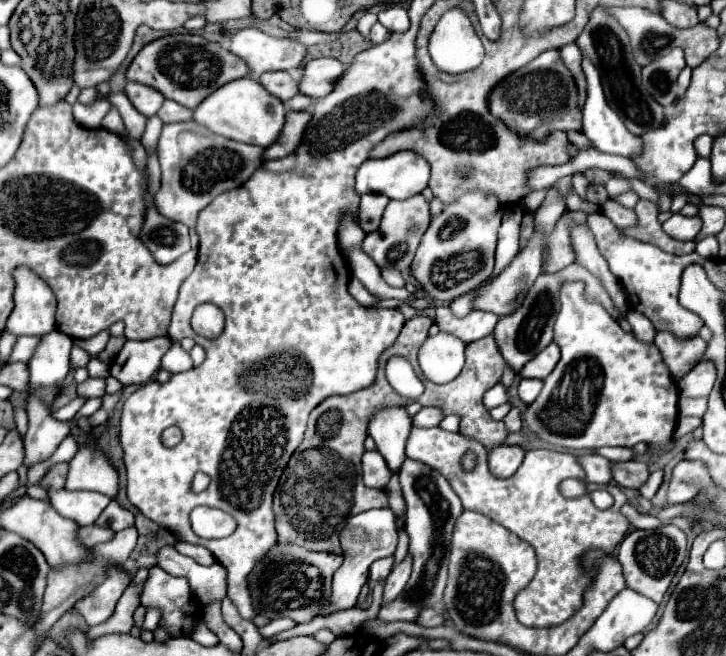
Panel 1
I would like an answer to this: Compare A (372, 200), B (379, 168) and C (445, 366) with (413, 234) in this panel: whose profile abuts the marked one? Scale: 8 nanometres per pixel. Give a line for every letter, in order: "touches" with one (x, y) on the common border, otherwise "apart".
A: touches (380, 220)
B: touches (406, 198)
C: apart

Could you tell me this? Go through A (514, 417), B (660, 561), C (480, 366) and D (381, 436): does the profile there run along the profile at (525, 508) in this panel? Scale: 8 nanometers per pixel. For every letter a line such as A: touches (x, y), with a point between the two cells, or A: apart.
A: apart
B: touches (621, 541)
C: touches (474, 439)
D: touches (406, 442)

